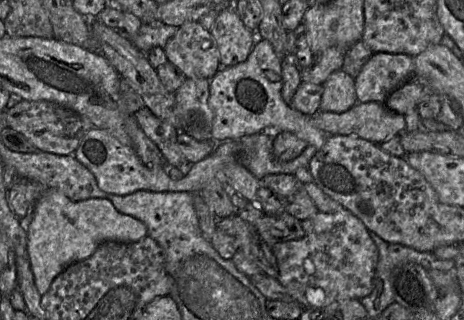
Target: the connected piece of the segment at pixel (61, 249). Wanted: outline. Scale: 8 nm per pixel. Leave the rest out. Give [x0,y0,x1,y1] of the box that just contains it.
[28,188,149,294]

